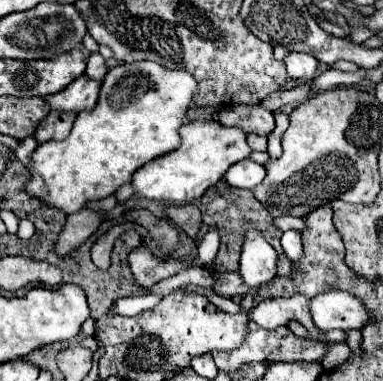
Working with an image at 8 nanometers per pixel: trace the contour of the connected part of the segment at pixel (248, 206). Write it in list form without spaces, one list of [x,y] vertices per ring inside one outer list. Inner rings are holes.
[[[219,181],[215,187],[209,187],[203,193],[203,197],[195,203],[203,211],[203,223],[207,223],[209,227],[215,227],[221,235],[221,247],[219,247],[219,253],[215,257],[215,267],[217,269],[231,271],[231,269],[239,267],[237,263],[239,263],[241,245],[243,245],[243,227],[245,227],[245,221],[251,221],[251,225],[255,225],[255,229],[273,245],[273,249],[279,255],[277,275],[289,275],[291,273],[291,263],[287,263],[287,257],[283,255],[283,249],[281,249],[281,243],[279,243],[281,231],[271,223],[269,213],[265,211],[265,207],[255,199],[255,195],[249,189],[235,189],[227,181]]]

